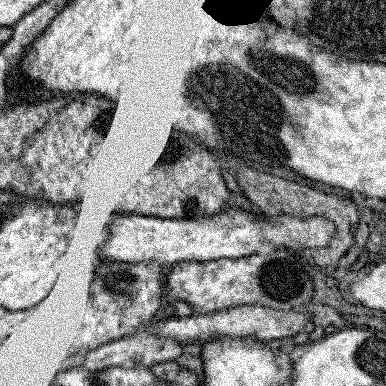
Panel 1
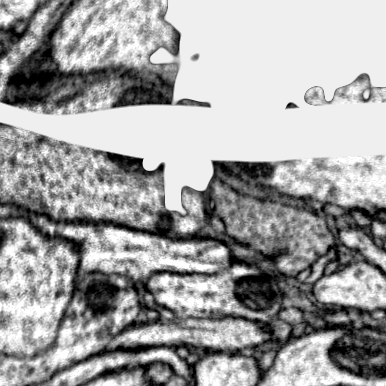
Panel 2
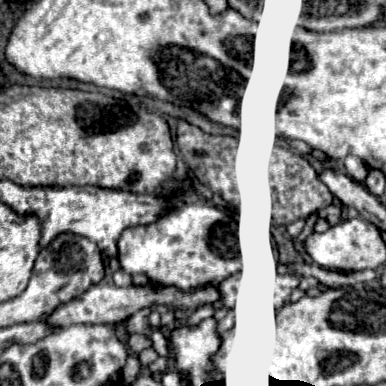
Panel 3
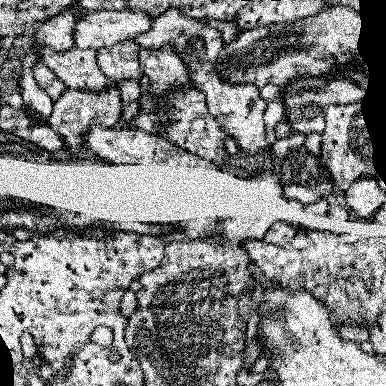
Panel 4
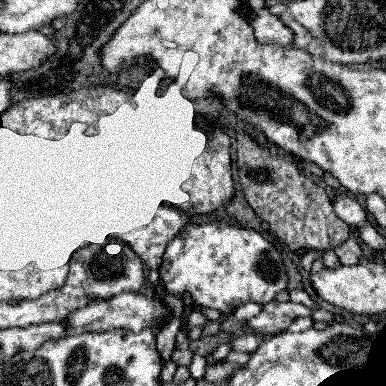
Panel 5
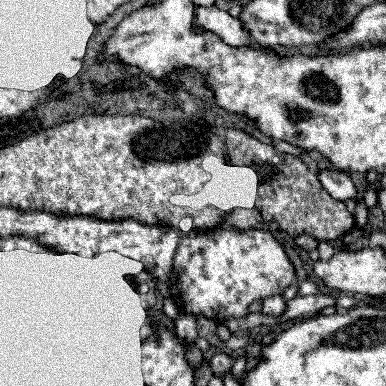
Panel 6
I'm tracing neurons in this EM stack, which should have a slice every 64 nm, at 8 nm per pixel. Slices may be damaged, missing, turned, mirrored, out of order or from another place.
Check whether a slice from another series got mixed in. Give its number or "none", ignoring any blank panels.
4

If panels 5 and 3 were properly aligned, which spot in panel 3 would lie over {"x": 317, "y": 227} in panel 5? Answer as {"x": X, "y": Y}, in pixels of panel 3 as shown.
{"x": 297, "y": 196}

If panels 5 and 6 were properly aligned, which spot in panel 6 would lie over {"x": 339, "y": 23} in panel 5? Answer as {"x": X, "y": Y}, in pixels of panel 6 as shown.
{"x": 306, "y": 9}

